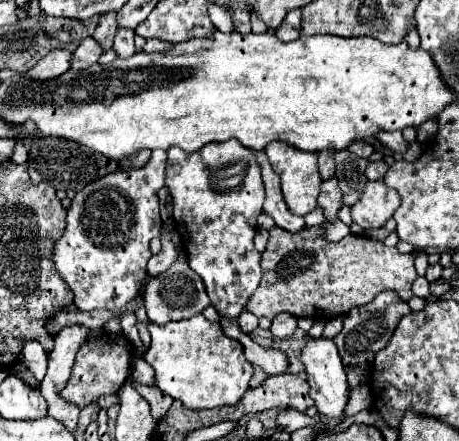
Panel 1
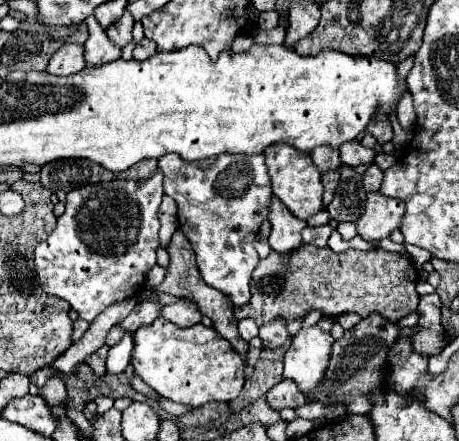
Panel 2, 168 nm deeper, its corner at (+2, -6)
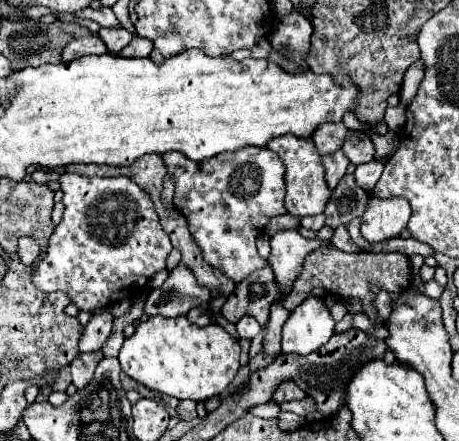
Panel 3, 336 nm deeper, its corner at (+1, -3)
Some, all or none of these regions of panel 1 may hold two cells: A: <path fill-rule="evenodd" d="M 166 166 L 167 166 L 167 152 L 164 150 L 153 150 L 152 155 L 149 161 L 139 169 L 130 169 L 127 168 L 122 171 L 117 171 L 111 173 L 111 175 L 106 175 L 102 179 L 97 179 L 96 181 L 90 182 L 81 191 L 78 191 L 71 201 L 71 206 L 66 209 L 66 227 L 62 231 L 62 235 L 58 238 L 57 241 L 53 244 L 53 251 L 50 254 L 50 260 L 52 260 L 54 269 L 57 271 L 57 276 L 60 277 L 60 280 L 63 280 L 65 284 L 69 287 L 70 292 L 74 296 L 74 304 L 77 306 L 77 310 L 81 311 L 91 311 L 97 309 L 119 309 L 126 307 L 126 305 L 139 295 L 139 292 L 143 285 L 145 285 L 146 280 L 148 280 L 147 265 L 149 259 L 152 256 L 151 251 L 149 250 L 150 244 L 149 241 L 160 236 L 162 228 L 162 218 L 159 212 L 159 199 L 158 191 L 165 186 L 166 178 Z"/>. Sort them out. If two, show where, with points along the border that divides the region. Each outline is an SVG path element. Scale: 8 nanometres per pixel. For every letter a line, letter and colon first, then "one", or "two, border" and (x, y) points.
A: one

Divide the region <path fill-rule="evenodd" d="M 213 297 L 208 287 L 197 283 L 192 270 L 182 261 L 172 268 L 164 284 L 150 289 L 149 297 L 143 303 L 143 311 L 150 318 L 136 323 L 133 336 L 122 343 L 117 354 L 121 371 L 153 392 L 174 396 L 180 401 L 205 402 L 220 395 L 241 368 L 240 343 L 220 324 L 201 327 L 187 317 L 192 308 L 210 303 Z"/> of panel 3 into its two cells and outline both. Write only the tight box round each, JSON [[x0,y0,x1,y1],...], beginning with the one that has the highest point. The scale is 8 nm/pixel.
[[143,261,213,318],[117,315,241,402]]

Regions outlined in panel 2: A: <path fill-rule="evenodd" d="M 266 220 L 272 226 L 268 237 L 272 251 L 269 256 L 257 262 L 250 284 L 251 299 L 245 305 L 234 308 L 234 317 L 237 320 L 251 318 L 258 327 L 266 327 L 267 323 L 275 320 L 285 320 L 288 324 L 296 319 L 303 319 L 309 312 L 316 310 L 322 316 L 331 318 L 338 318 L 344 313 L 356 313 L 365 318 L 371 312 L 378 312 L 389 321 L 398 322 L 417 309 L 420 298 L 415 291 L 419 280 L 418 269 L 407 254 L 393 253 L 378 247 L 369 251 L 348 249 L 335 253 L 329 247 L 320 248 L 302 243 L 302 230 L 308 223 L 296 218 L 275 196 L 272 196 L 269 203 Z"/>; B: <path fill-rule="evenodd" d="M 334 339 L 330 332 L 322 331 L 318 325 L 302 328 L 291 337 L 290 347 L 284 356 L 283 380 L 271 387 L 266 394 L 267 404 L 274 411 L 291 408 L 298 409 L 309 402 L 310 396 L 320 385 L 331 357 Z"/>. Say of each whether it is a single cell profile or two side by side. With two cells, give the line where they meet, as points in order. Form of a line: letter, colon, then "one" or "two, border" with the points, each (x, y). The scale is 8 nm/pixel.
A: two, border (302, 243), (284, 254), (276, 250), (272, 251)
B: two, border (283, 378), (291, 378), (309, 398)

